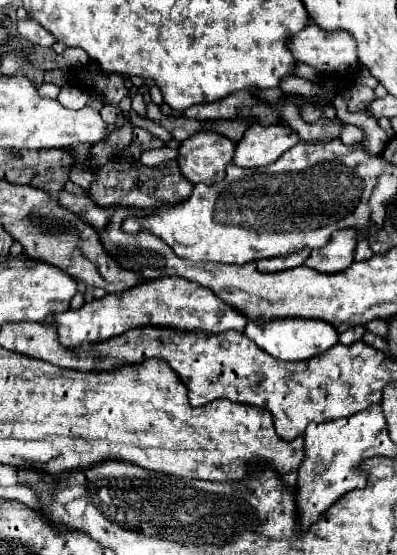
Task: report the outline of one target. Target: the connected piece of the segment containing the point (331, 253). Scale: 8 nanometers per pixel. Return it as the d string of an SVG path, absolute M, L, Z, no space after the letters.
M352 230L334 232L330 242L324 248L310 252L310 268L326 274L342 272L354 262L354 248L356 248L358 236Z

